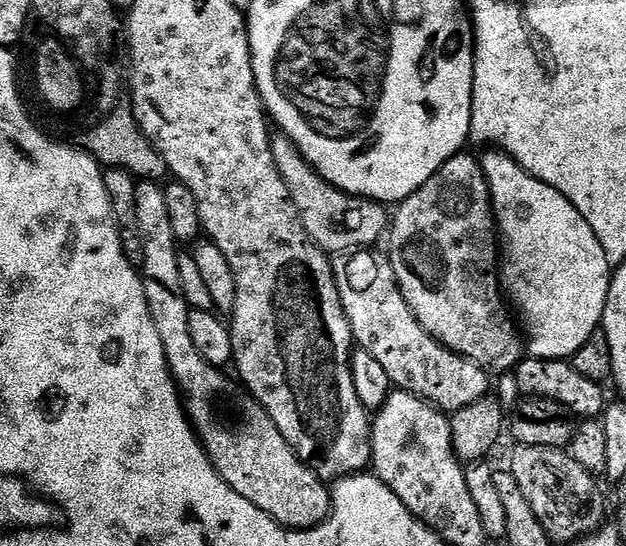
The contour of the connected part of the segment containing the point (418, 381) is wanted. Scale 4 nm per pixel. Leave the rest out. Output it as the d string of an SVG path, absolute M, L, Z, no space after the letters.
M360 250L348 255L343 268L341 264L335 274L355 344L377 358L398 391L413 394L440 412L453 414L473 406L473 402L481 402L493 388L488 369L449 350L423 329L401 294L390 255L379 251Z

